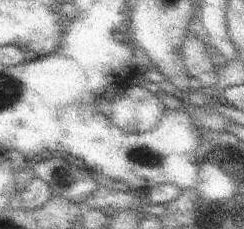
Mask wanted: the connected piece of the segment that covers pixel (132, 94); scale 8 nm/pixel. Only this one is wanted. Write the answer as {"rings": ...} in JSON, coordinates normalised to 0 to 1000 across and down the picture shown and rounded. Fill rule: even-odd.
{"rings":[[[582,376],[512,380],[504,406],[471,415],[447,467],[455,528],[537,581],[635,563],[676,485],[648,410]]]}

